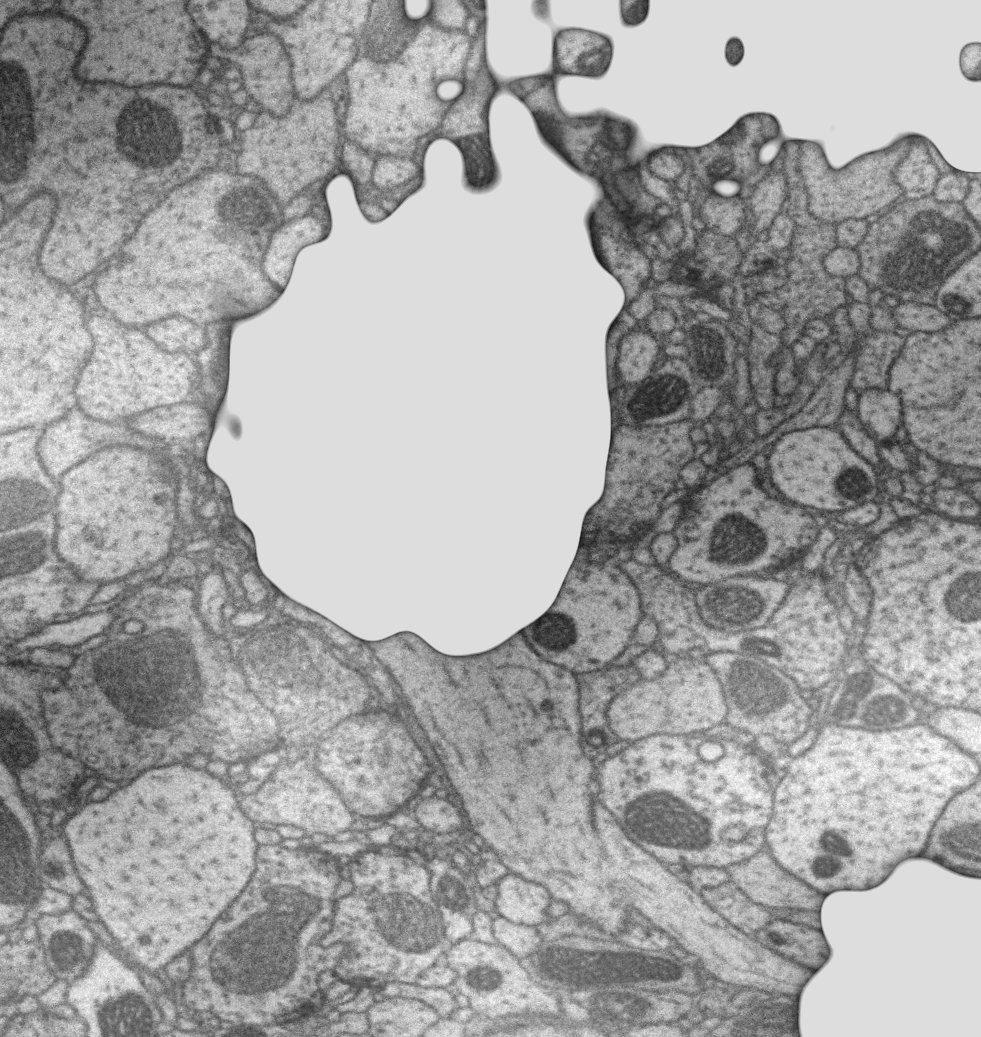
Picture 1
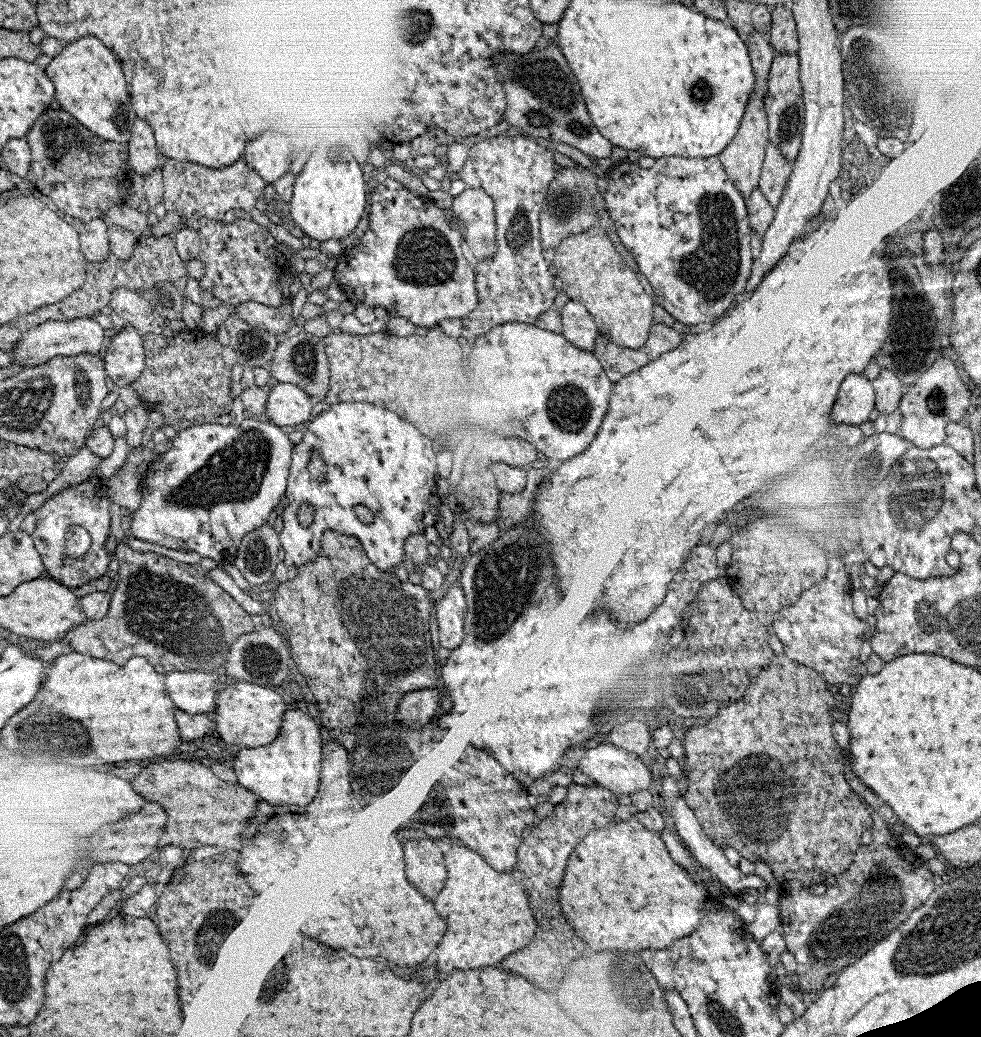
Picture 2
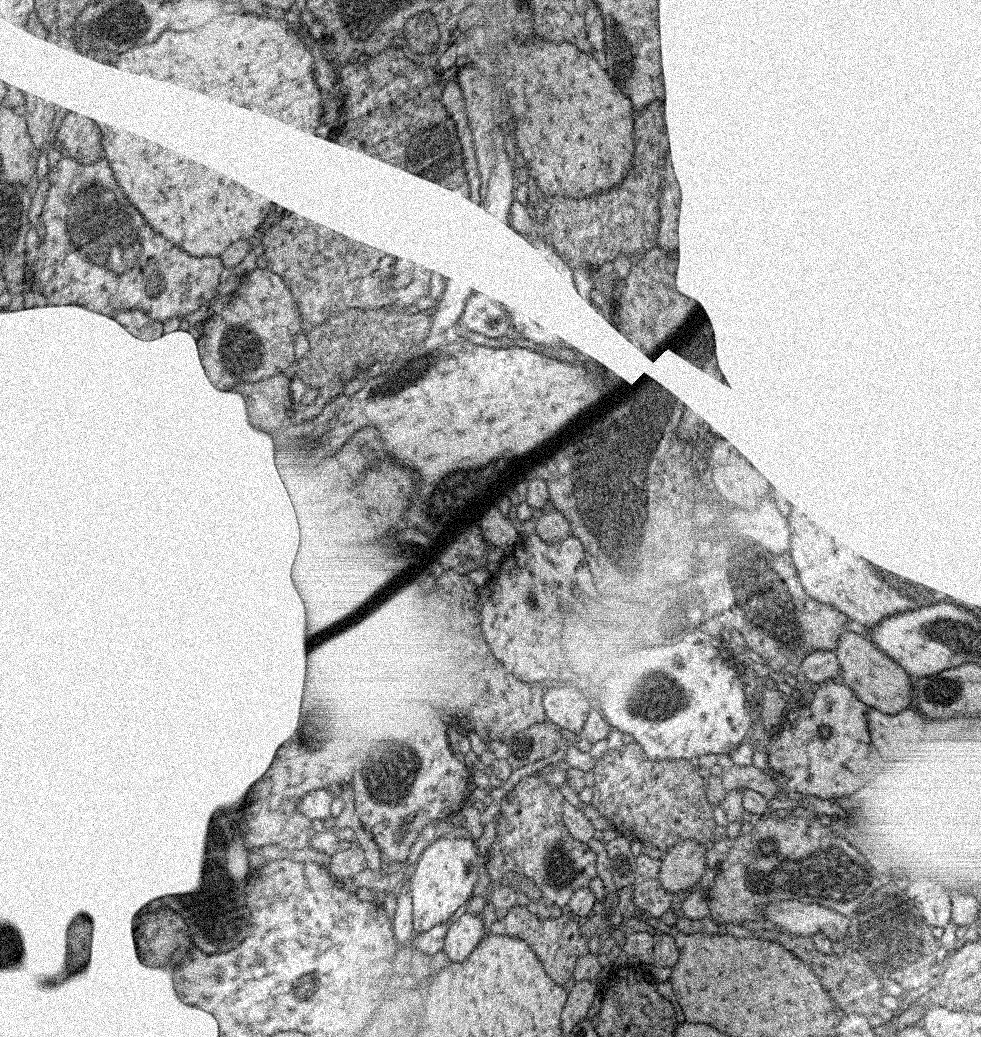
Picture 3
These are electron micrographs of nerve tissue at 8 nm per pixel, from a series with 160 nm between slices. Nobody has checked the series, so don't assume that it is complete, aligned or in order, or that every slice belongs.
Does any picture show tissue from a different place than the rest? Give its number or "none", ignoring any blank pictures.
none

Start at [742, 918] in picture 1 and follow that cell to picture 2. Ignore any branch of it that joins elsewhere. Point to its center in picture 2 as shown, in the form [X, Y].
[776, 172]

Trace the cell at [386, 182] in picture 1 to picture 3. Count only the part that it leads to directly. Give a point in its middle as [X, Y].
[770, 528]

